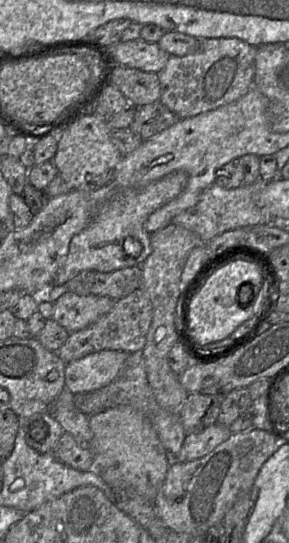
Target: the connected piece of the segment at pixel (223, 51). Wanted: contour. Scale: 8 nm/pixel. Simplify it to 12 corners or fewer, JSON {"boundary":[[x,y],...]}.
{"boundary":[[199,39],[157,73],[160,102],[182,119],[254,85],[257,48]]}

